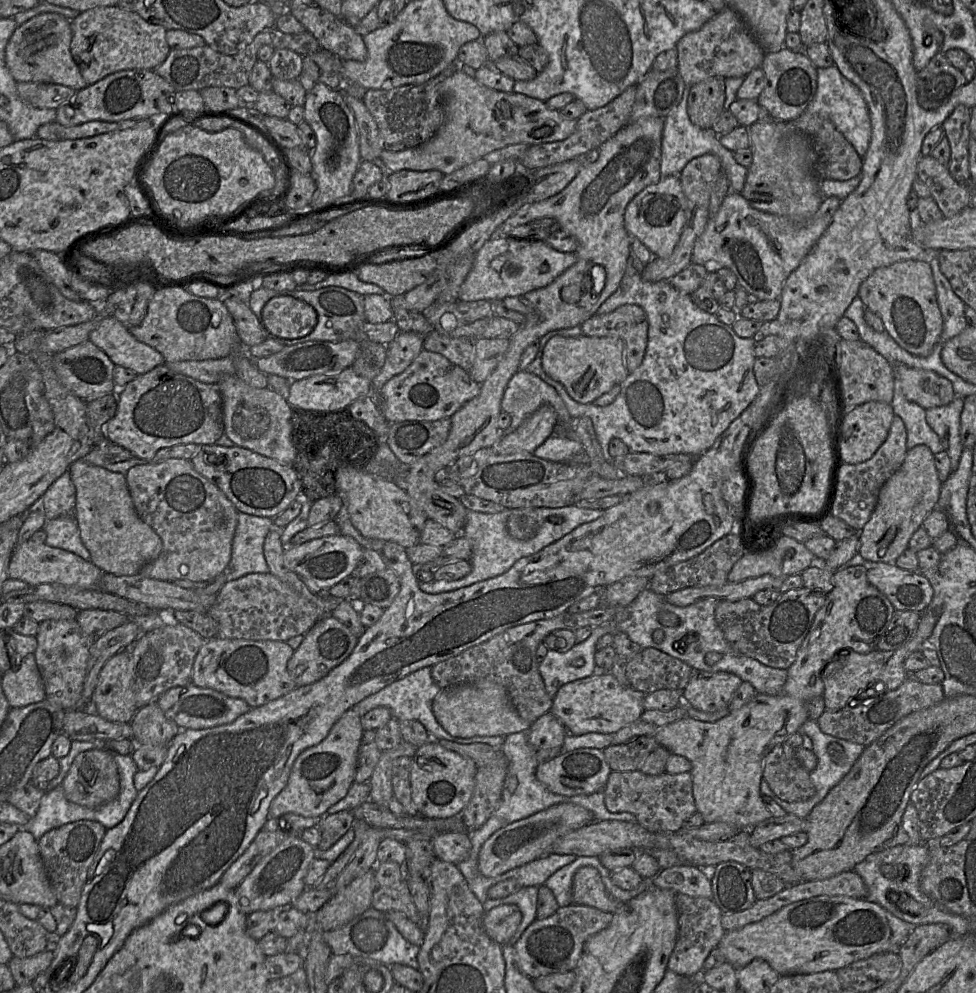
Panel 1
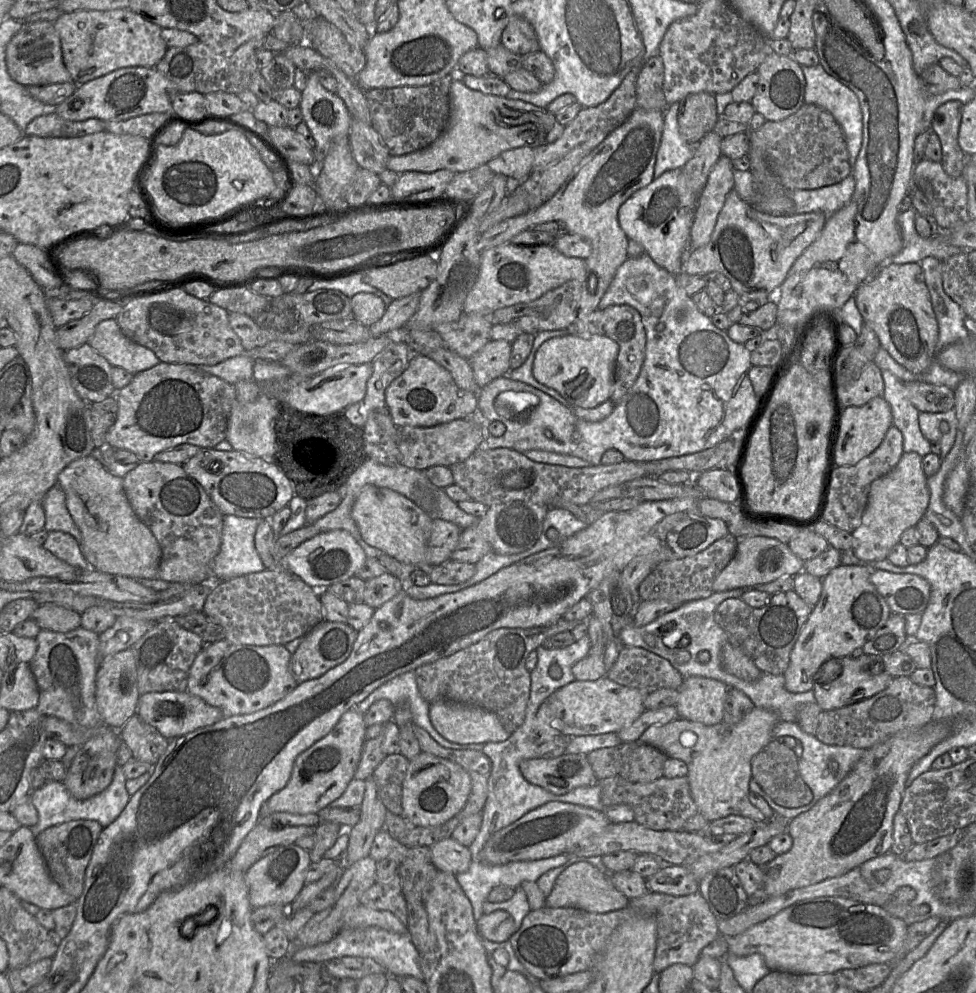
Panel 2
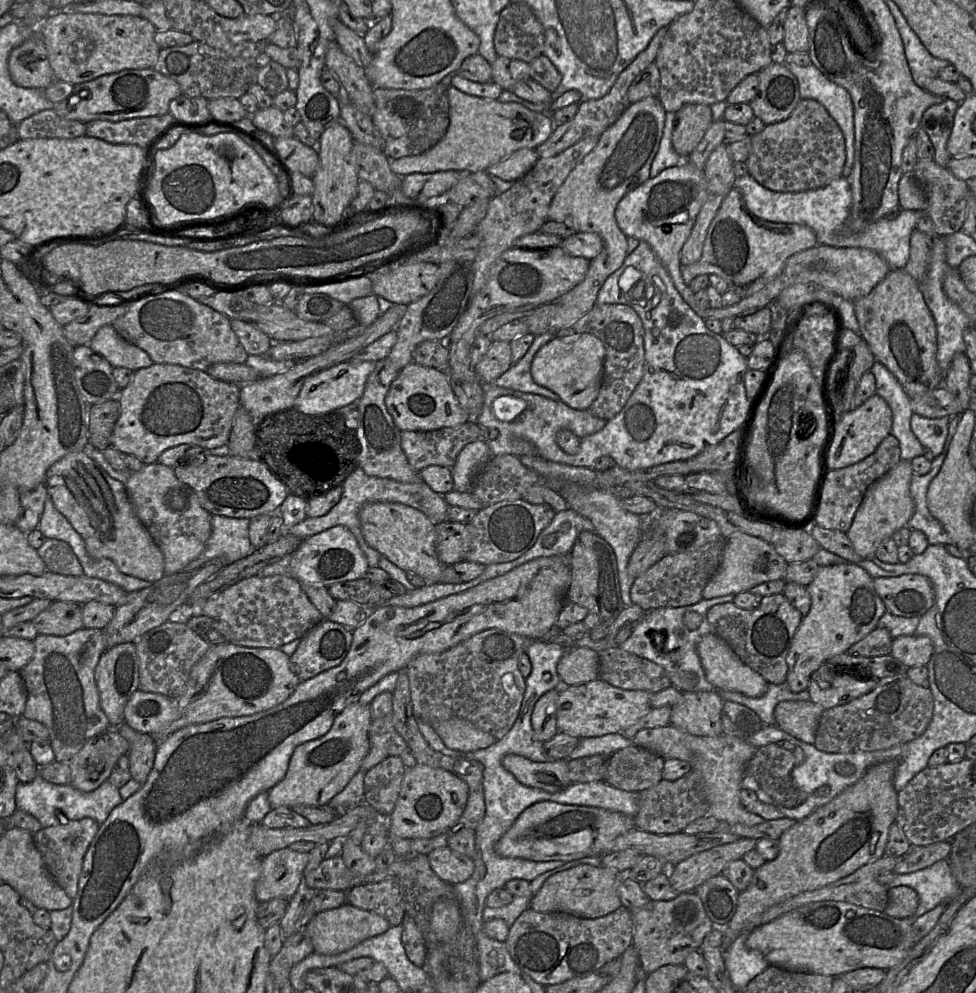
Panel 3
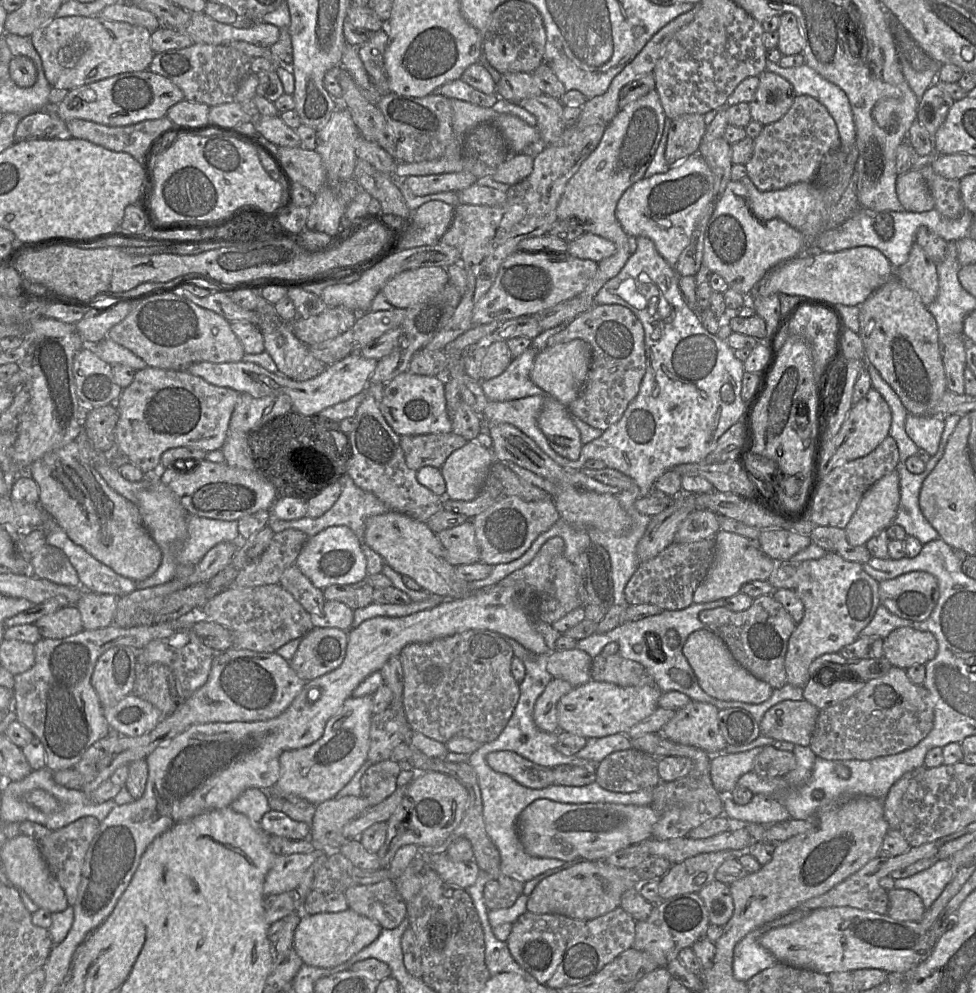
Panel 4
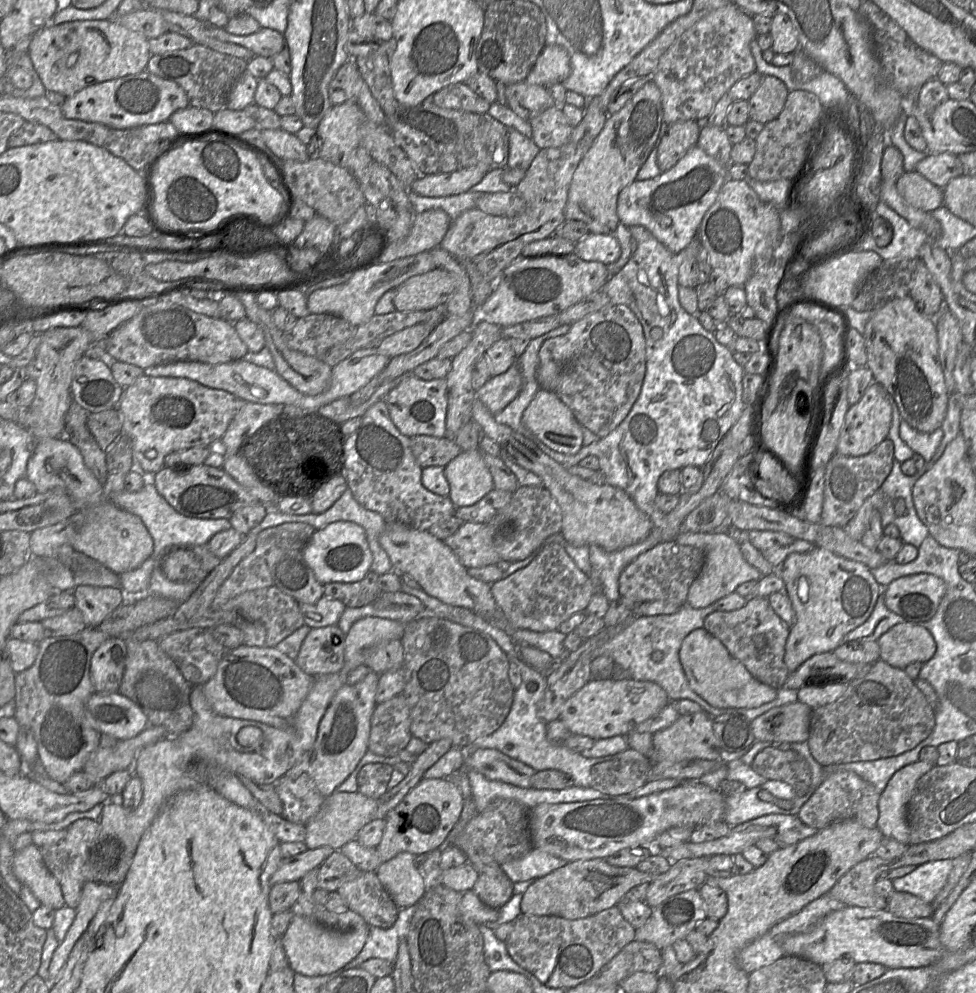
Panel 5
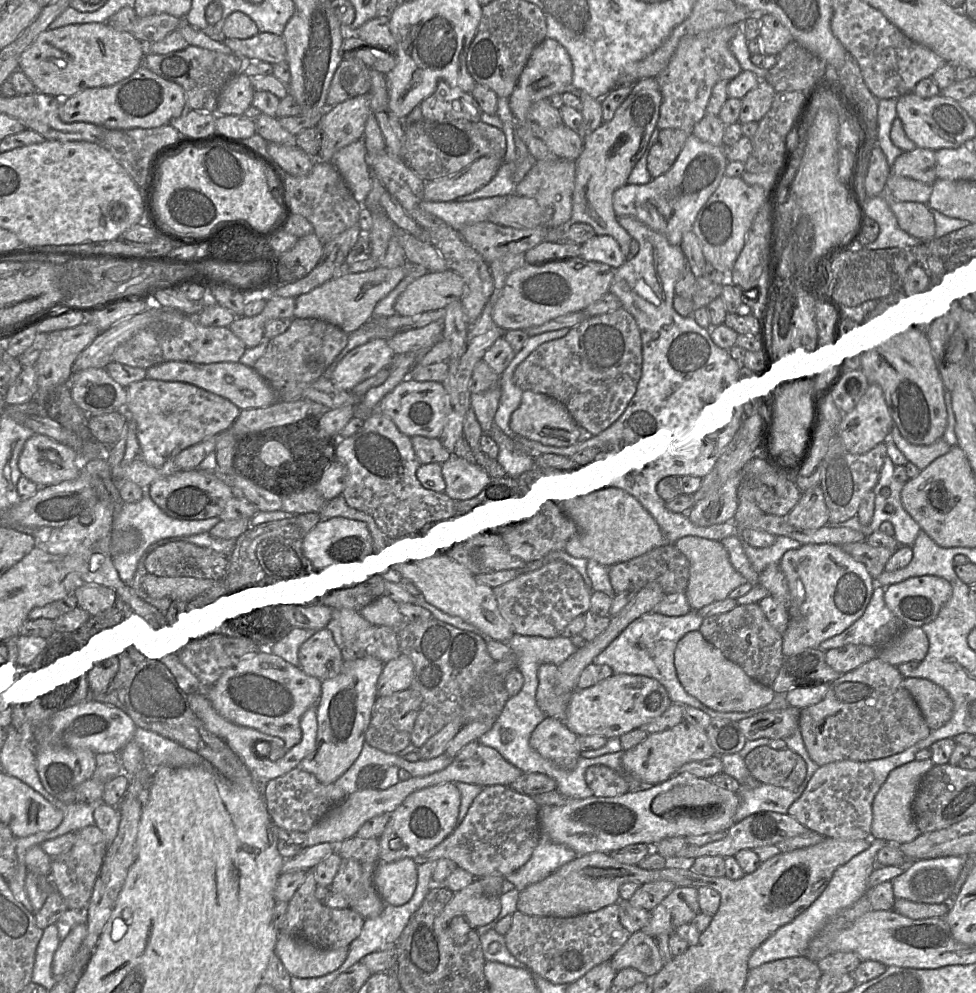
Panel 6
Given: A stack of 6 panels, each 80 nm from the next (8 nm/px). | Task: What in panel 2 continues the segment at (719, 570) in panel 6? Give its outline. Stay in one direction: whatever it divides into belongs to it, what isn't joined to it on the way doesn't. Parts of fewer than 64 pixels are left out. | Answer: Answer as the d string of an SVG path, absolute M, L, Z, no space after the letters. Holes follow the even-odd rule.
M744 536L737 539L735 555L715 578L713 592L753 588L781 576L795 576L803 570L805 562L790 550L788 544L765 536Z

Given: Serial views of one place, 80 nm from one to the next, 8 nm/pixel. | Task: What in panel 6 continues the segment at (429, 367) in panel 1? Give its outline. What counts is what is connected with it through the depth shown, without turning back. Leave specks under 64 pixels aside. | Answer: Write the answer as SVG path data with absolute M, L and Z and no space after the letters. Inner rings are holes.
M407 378L381 400L377 410L389 417L398 430L409 438L439 439L447 416L447 393L442 383Z

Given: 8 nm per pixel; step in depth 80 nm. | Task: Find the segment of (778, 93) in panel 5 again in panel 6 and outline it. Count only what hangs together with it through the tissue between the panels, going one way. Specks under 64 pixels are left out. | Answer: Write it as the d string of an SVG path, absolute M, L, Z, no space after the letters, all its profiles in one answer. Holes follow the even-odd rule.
M761 80L759 84L741 99L738 123L760 122L768 113L776 95L773 86Z

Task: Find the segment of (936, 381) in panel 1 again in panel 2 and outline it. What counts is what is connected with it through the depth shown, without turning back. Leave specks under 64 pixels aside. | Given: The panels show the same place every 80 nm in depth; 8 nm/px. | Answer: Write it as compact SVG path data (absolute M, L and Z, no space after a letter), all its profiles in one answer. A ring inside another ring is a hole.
M915 379L906 384L907 396L919 412L946 412L954 408L955 398L952 389Z

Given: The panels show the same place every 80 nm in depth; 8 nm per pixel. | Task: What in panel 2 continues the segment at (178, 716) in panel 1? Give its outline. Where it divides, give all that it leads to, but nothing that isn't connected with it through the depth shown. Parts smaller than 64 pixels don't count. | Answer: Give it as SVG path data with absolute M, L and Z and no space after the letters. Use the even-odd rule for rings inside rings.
M187 690L182 692L151 692L140 695L136 715L157 729L168 740L212 725L225 717L219 708L209 705Z

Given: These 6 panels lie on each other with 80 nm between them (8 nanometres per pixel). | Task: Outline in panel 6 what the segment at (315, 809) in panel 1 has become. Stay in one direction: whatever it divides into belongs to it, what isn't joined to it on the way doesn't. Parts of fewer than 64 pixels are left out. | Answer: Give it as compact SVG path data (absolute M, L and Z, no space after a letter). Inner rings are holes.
M366 655L343 661L340 671L321 681L321 695L317 707L317 733L314 749L297 765L313 774L323 784L334 783L358 758L377 698L377 682L383 663Z

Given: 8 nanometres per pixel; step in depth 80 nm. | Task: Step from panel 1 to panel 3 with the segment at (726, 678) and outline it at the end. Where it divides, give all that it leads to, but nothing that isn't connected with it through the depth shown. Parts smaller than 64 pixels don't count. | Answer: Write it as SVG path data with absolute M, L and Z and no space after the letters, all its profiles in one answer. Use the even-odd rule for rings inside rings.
M718 690L683 692L679 703L672 707L670 724L696 736L715 737L723 734L721 710L724 700Z

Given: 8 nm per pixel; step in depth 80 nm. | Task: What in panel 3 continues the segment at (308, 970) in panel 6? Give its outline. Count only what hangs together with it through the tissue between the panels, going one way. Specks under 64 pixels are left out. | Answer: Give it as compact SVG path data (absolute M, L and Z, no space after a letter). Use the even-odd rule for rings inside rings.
M346 902L338 908L316 913L305 925L305 930L312 941L313 952L335 955L351 949L368 938L386 932L390 927L389 922L380 915Z

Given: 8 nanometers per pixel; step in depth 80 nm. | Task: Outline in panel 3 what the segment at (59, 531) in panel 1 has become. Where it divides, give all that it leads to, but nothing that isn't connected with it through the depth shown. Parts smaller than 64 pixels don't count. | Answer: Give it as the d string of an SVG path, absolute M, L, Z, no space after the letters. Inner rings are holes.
M48 538L37 549L37 552L43 560L47 572L66 576L83 575L83 568L77 556L66 542Z

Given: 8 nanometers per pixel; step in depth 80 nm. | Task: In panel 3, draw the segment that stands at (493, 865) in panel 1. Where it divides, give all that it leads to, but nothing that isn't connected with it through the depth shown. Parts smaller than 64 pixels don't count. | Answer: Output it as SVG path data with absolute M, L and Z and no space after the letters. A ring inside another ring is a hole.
M540 801L520 813L495 843L494 850L502 857L568 862L583 857L602 856L609 851L615 838L635 827L634 817L620 812L593 806Z

